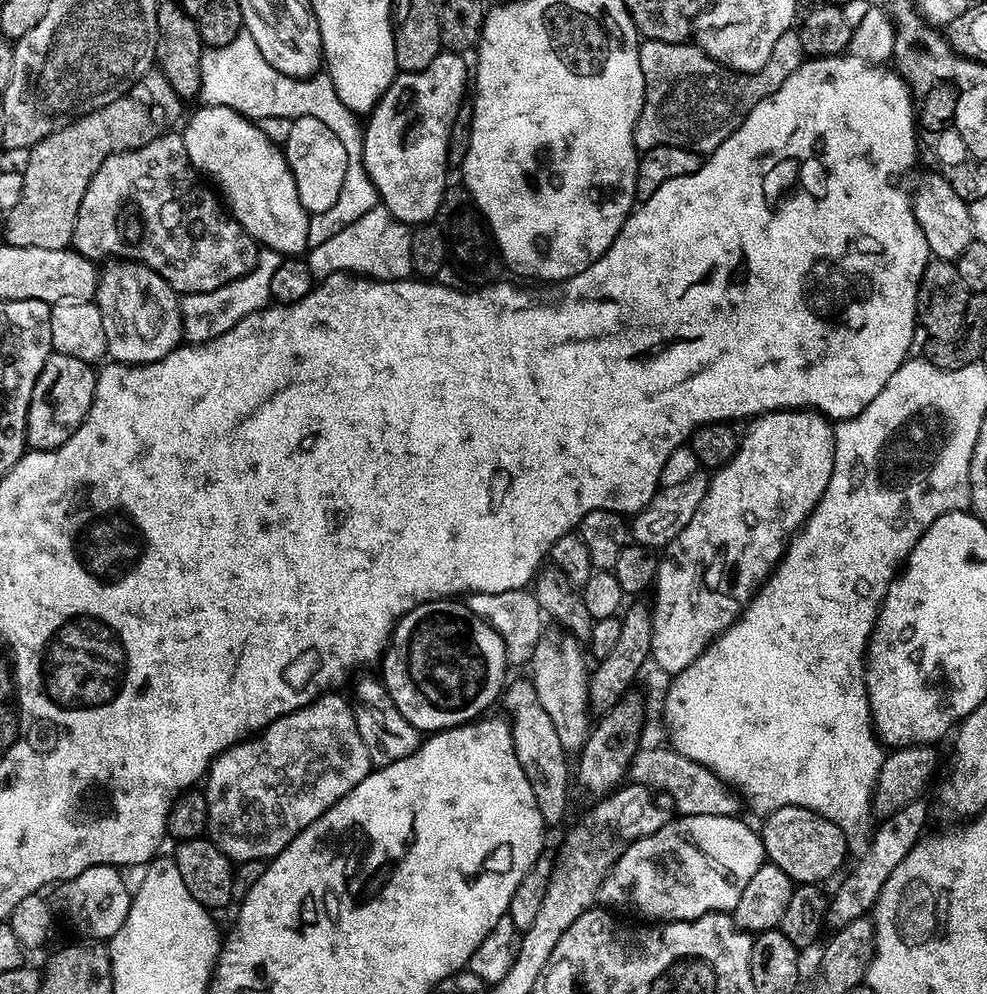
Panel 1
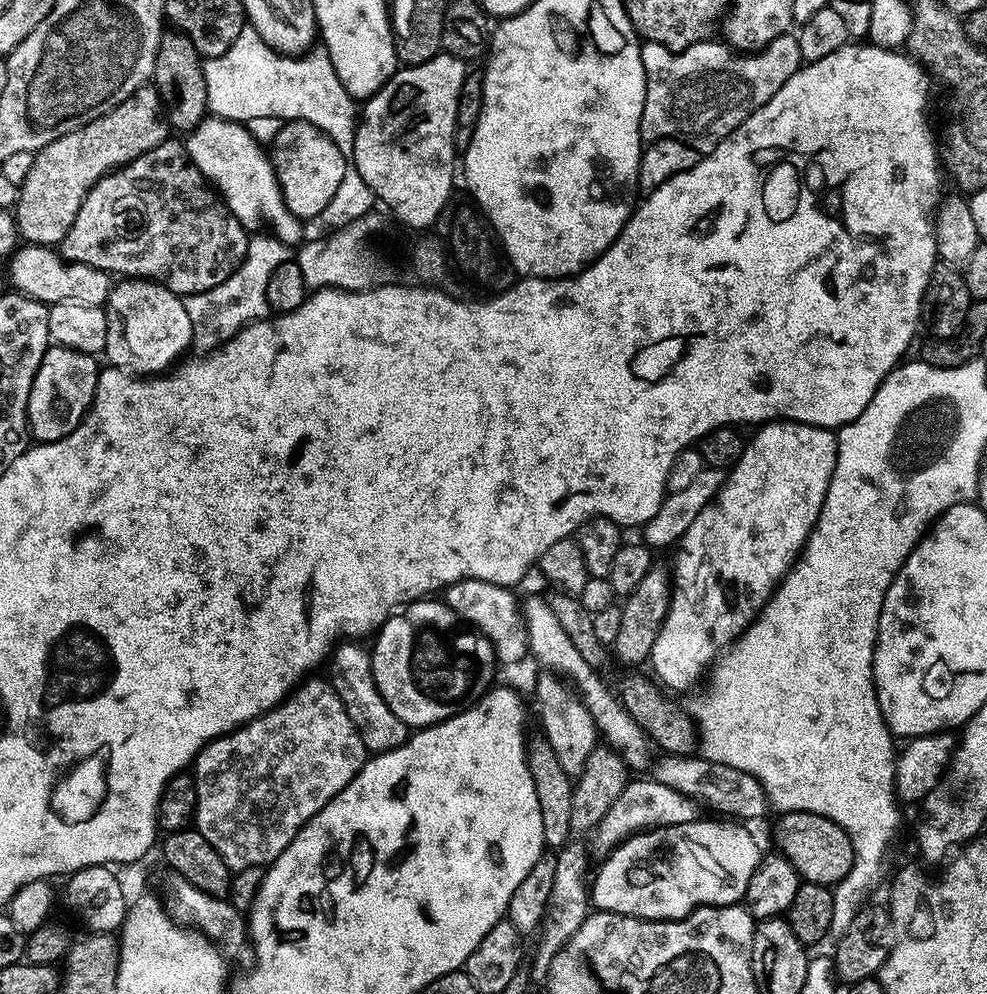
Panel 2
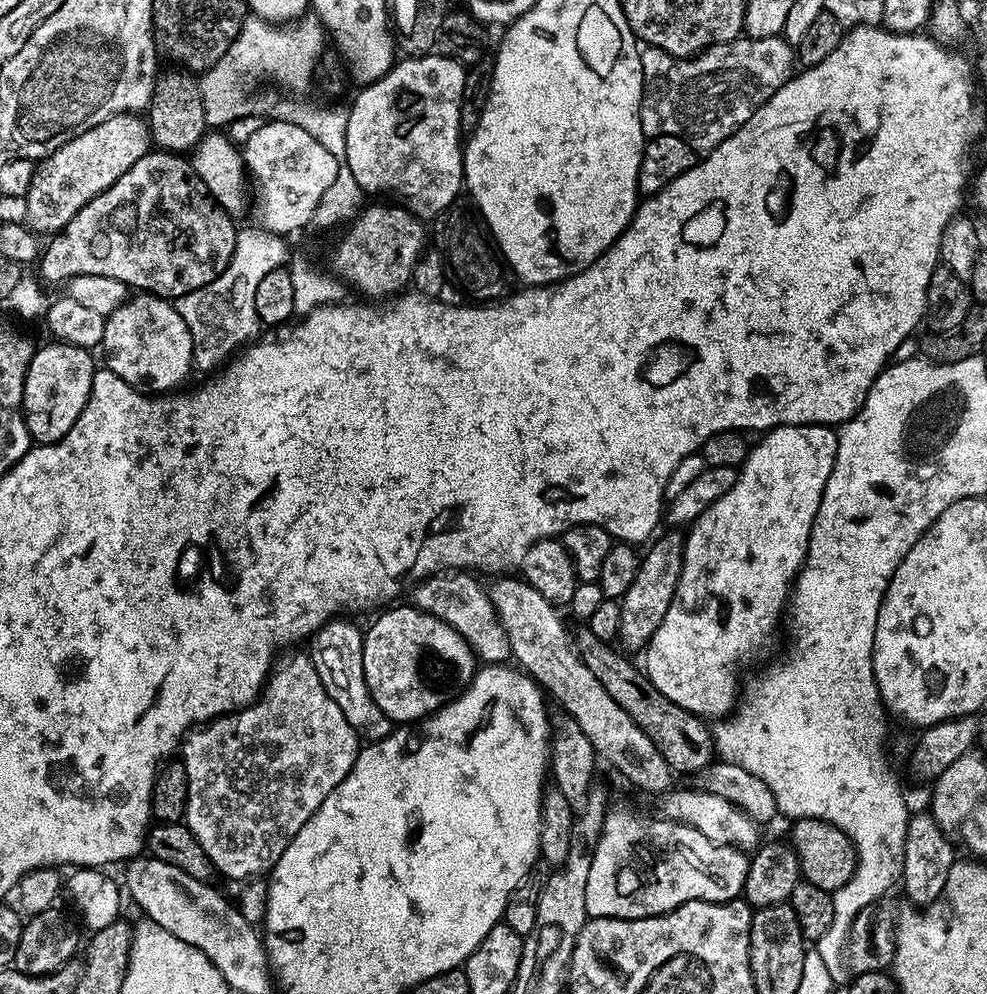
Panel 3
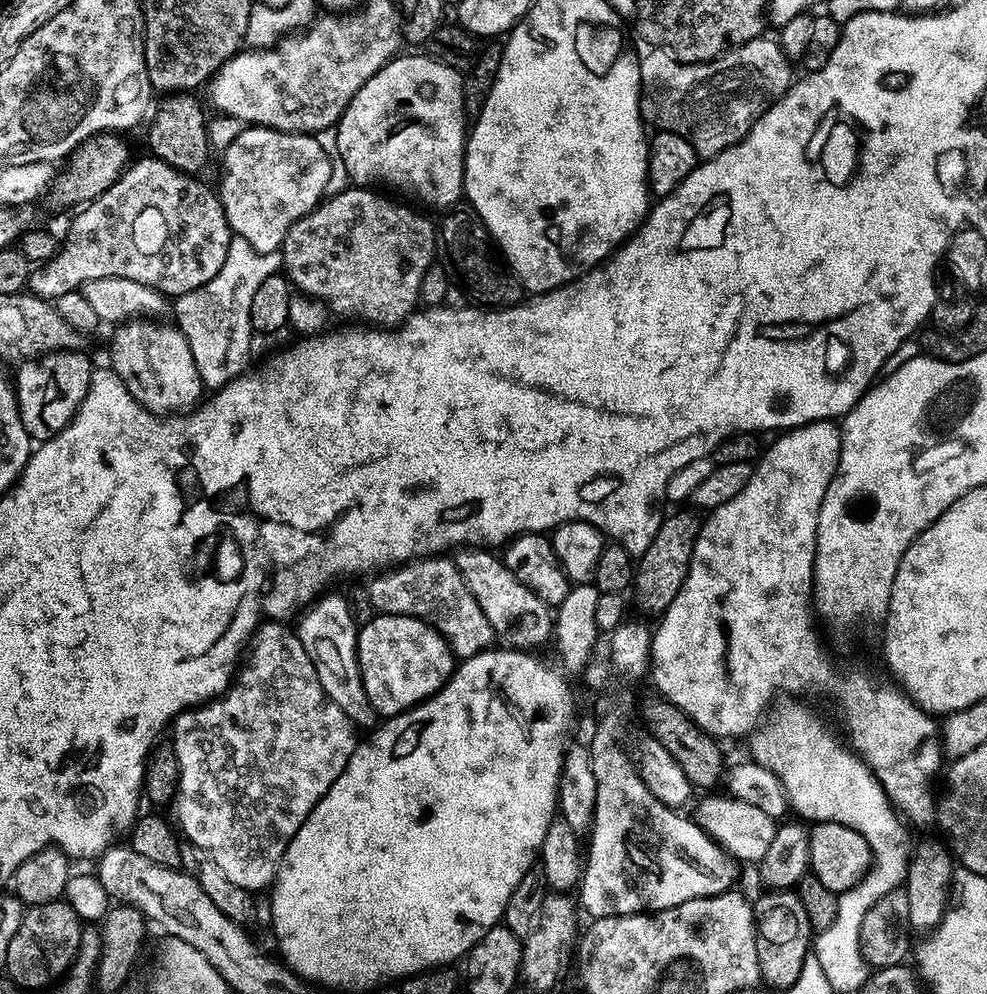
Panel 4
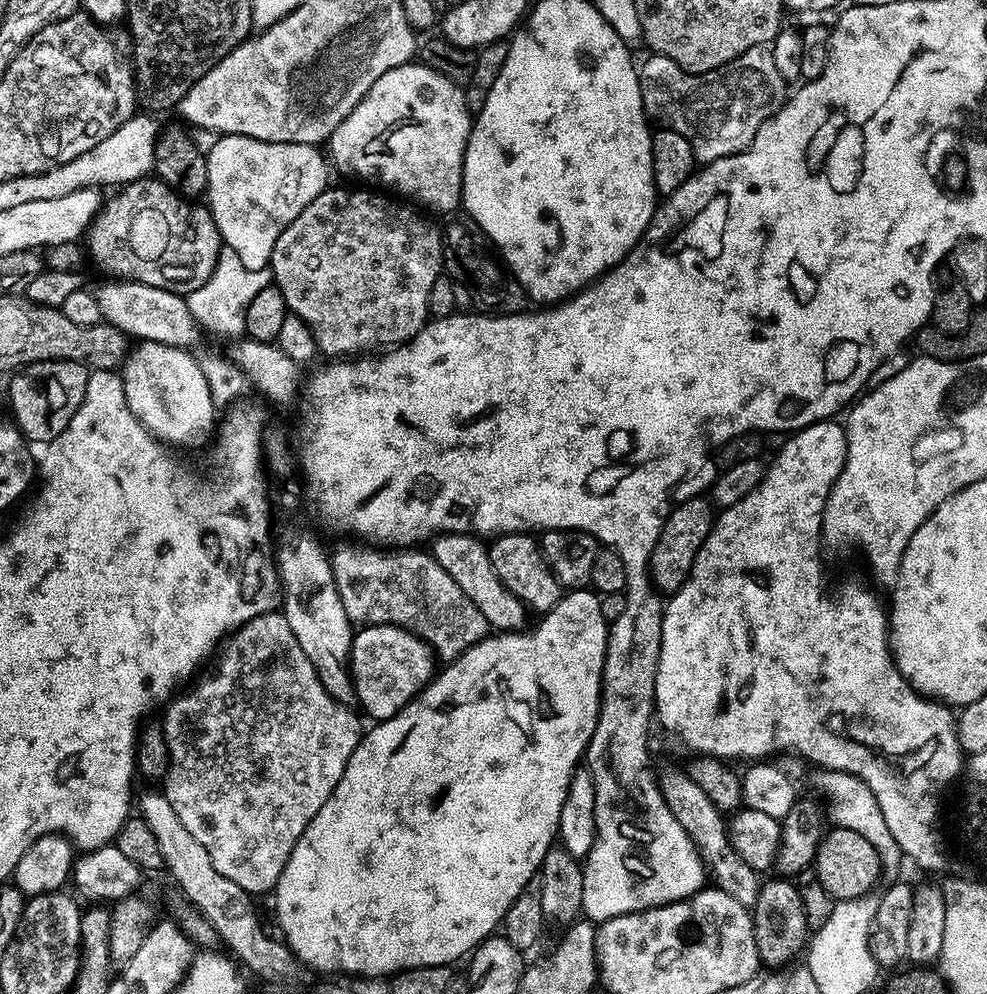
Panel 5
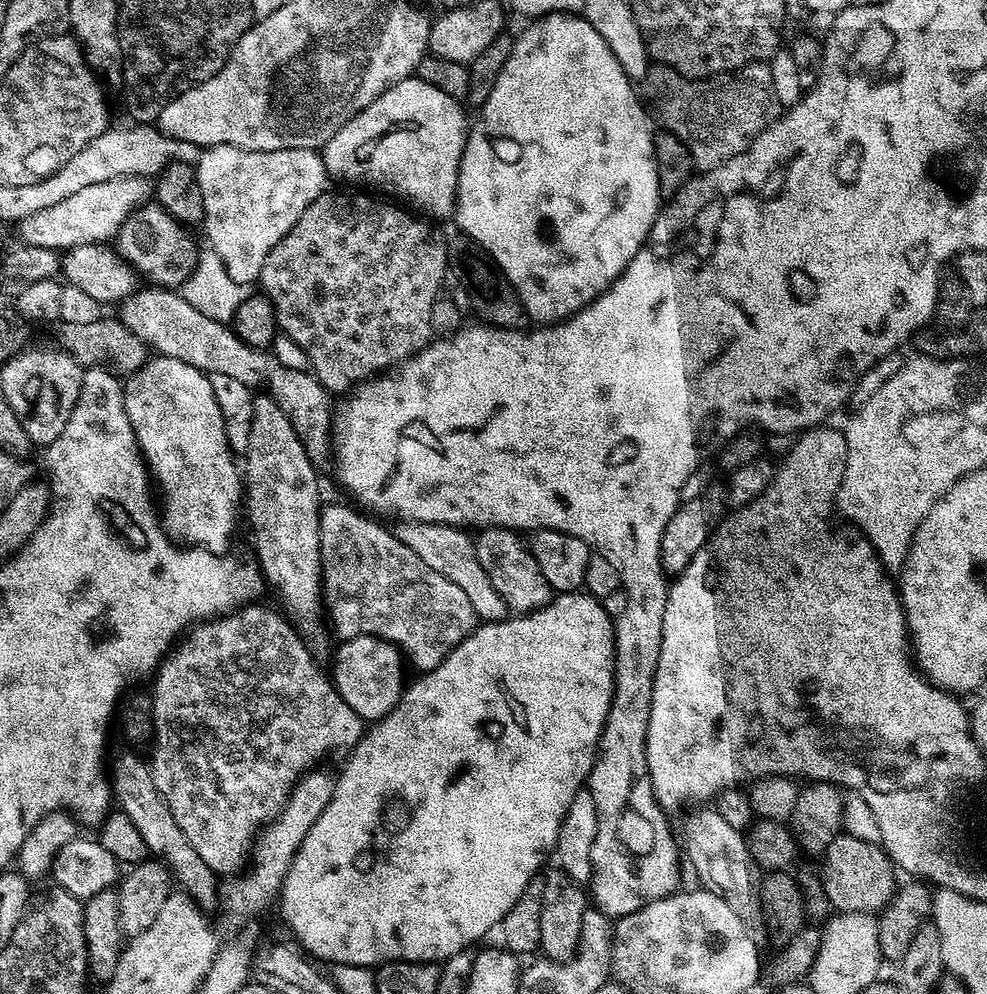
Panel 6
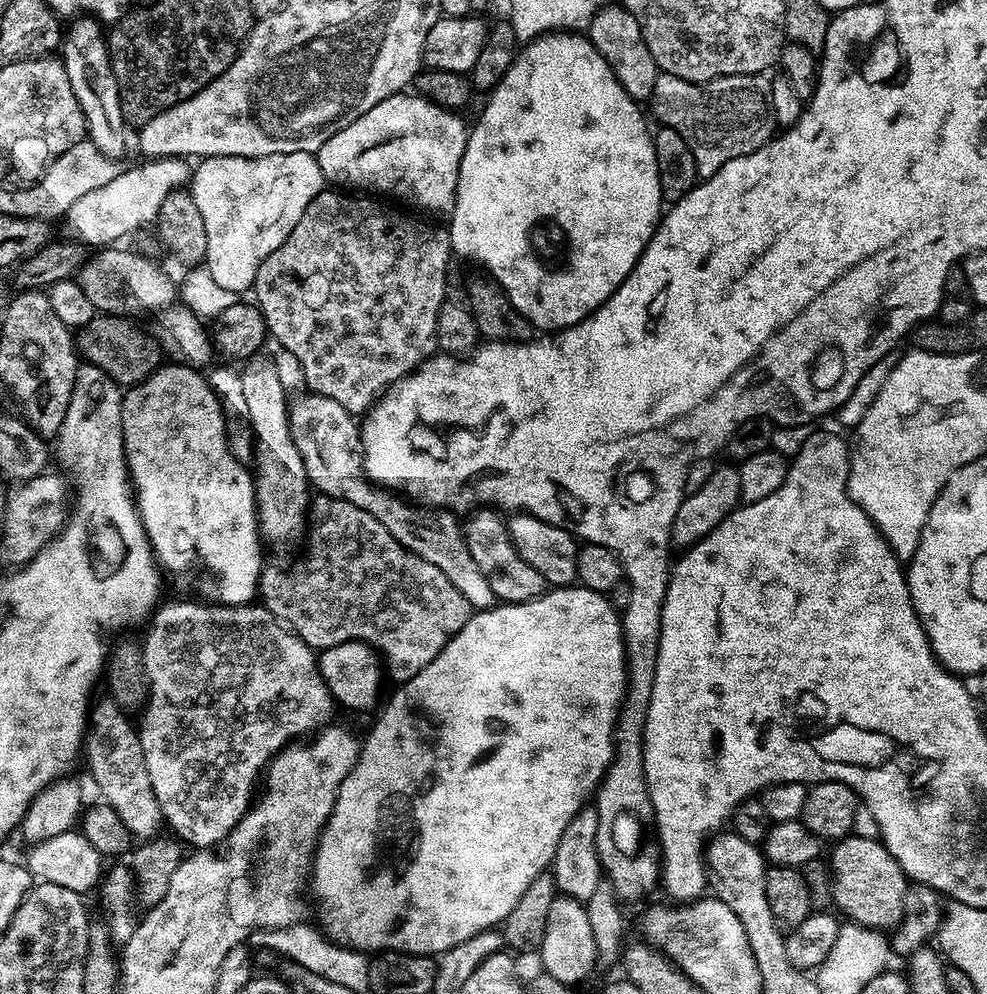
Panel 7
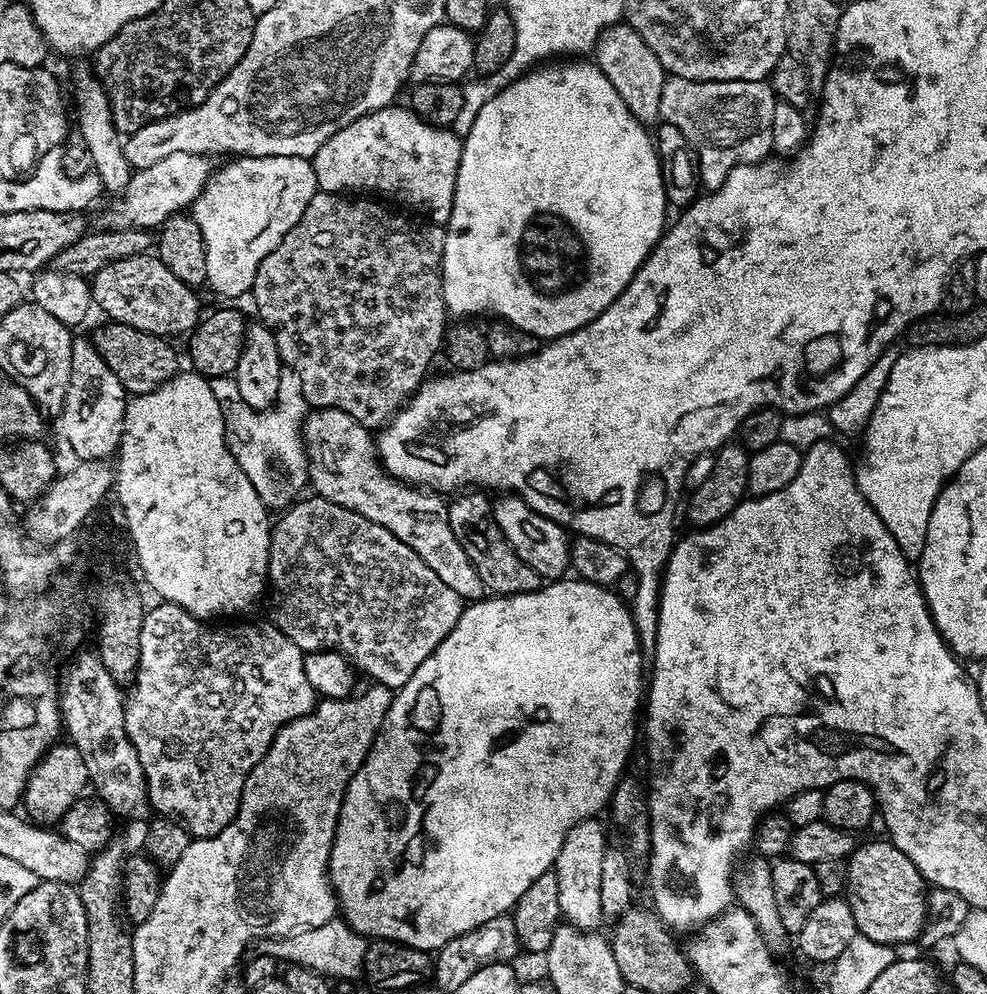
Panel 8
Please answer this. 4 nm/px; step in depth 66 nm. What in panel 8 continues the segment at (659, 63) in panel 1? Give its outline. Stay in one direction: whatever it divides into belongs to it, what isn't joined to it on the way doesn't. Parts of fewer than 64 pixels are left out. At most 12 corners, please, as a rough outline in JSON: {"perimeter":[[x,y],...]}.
{"perimeter":[[668,76],[678,126],[717,192],[773,151],[778,97],[763,80]]}

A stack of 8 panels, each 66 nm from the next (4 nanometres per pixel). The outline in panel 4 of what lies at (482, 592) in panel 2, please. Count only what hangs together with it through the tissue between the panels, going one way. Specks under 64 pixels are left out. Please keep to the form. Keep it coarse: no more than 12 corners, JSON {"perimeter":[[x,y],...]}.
{"perimeter":[[421,558],[373,575],[368,600],[442,633],[453,656],[494,633],[455,563]]}

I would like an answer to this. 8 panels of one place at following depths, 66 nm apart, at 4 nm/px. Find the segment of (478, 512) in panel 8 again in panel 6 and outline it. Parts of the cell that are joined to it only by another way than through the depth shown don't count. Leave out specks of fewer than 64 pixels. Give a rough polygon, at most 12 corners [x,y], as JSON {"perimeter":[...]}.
{"perimeter":[[482,528],[474,543],[490,586],[513,613],[554,598],[525,537]]}

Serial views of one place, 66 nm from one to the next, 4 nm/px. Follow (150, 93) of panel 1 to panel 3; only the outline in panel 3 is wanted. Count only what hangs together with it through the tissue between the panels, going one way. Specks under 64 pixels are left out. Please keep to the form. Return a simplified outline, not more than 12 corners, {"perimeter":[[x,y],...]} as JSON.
{"perimeter":[[127,112],[36,164],[28,227],[61,232],[153,144]]}

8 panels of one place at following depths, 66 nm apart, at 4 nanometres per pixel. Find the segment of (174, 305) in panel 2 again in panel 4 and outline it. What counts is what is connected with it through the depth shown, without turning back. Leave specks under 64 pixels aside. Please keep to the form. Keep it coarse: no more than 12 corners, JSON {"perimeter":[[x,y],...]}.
{"perimeter":[[152,318],[112,336],[110,367],[148,412],[183,414],[202,381],[180,329]]}

